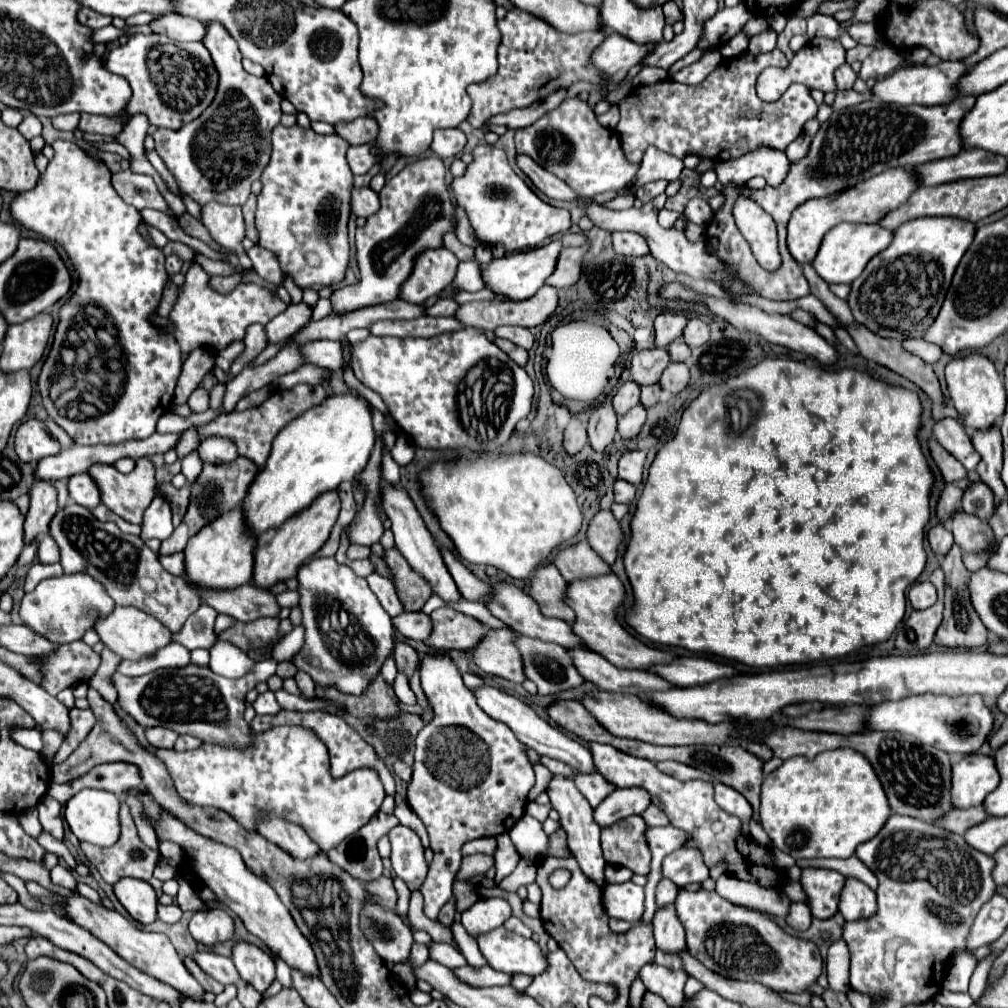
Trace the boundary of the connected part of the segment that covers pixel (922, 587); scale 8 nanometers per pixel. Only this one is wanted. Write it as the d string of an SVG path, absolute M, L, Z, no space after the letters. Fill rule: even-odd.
M931 581L915 583L909 591L909 601L913 609L929 609L937 601L937 589L933 587Z

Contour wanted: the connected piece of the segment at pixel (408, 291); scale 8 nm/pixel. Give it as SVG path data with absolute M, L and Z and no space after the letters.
M447 247L425 249L413 261L409 279L399 289L399 299L407 303L423 303L431 295L449 287L457 269L457 257Z

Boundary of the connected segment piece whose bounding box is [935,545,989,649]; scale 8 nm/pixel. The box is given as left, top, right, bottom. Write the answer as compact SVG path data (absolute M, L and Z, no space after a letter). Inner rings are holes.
M957 545L951 547L951 551L945 555L941 569L945 571L945 611L943 611L943 623L937 629L935 643L943 647L965 647L965 649L979 649L989 643L989 631L981 623L981 617L973 609L971 595L969 595L969 585L967 581L971 579L971 571L963 563L963 553Z

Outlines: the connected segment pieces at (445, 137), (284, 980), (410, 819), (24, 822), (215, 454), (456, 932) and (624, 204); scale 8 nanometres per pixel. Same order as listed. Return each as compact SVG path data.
M437 129L431 151L439 157L457 157L465 147L465 135L459 129Z
M273 955L273 959L275 959L275 967L277 967L277 981L283 987L289 987L291 985L291 967L277 955Z
M403 803L403 805L397 805L397 807L395 807L395 817L399 819L399 823L401 823L401 825L407 825L409 829L413 829L413 831L421 837L421 841L423 841L423 845L425 845L425 847L429 845L425 825L423 825L423 823L421 823L421 819L419 819L411 809L409 809L409 805L407 805L407 803Z
M27 809L25 813L21 813L21 815L19 815L19 823L21 823L23 831L29 833L29 835L33 835L35 839L37 839L37 835L43 833L41 823L39 823L39 819L37 819L37 809Z
M207 437L199 443L199 457L203 463L229 463L235 461L237 455L235 441L227 437Z
M453 923L451 929L453 929L453 937L455 937L455 941L457 941L457 945L459 945L459 949L465 955L465 959L467 959L469 965L473 965L473 967L485 967L485 965L489 965L487 959L483 957L483 953L477 947L477 941L473 941L471 937L467 937L467 933L463 931L461 923Z
M629 193L629 195L619 195L619 197L603 203L603 207L607 207L607 209L631 209L633 203L635 203L635 197Z

